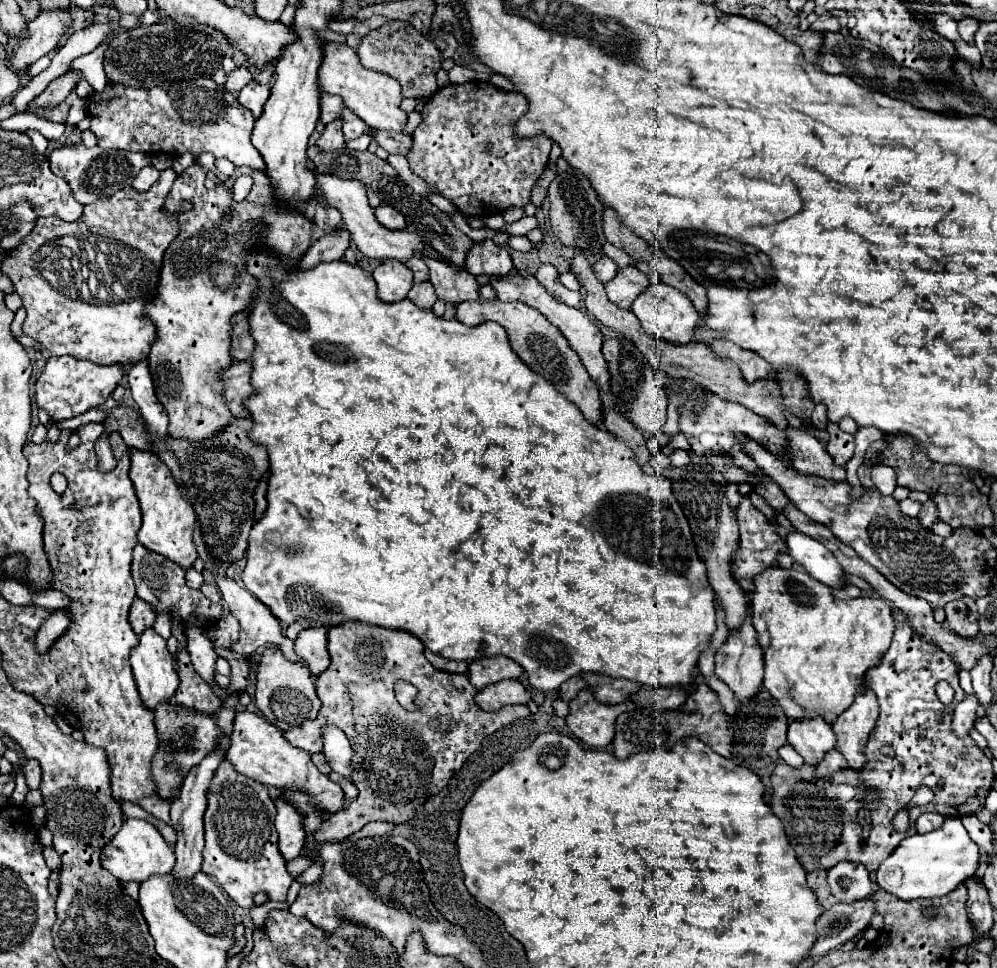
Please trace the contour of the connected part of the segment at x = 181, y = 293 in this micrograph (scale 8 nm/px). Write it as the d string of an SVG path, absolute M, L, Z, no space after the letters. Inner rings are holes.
M194 162L174 180L170 194L164 200L164 212L168 216L176 214L182 200L192 200L194 210L178 214L178 226L180 226L178 236L174 238L174 242L166 250L166 256L162 258L156 296L152 298L150 304L146 304L146 316L150 316L150 320L154 320L154 326L158 328L158 340L154 340L154 346L150 348L150 358L148 358L156 396L162 402L162 406L166 408L168 420L170 420L168 432L174 438L178 436L178 438L188 438L188 440L204 440L208 436L214 436L228 422L234 420L230 416L226 400L222 398L222 380L218 378L218 372L222 368L228 368L232 362L230 354L228 354L230 332L232 332L230 318L236 312L242 312L250 306L252 294L256 288L256 280L246 272L246 266L244 266L246 252L252 246L264 242L266 246L270 244L270 248L282 260L294 262L294 260L302 258L304 252L310 248L312 228L314 228L312 220L308 220L304 214L278 206L270 192L270 180L254 168L246 168L246 166L236 168L234 176L230 176L226 182L218 182L214 190L208 190L204 186L206 176L208 176L208 170L204 166L200 166L198 162ZM240 174L250 174L254 184L252 184L252 190L246 200L234 202L232 200L232 182ZM226 204L230 204L234 208L232 220L222 220L222 212L226 210Z

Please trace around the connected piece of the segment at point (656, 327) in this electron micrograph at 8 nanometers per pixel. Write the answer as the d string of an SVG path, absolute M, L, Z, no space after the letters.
M662 280L652 282L646 288L646 292L642 292L634 300L632 312L640 320L642 330L648 332L654 340L666 340L666 342L674 342L674 344L688 344L692 340L692 332L694 332L696 322L698 322L698 312L690 304L690 300L682 292L664 284Z

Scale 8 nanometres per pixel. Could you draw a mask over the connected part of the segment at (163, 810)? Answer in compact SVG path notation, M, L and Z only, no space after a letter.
M180 788L170 800L162 800L156 795L151 795L141 799L139 801L139 805L154 817L164 821L166 824L172 827L172 823L170 821L170 808L173 800L178 797L179 792Z

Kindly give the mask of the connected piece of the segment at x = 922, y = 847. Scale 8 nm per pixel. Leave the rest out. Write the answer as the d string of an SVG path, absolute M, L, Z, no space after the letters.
M946 818L942 828L914 834L900 842L900 846L882 862L876 872L876 884L900 900L938 898L950 894L958 884L964 884L976 874L980 864L980 850L970 840L960 818Z

